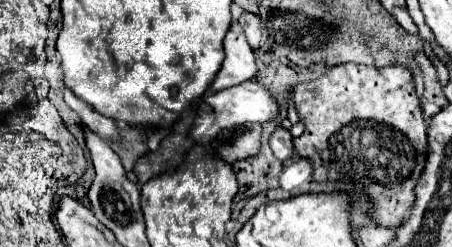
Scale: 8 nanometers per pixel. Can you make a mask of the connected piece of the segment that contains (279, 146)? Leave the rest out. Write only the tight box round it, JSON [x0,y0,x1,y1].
[268,125,292,161]

